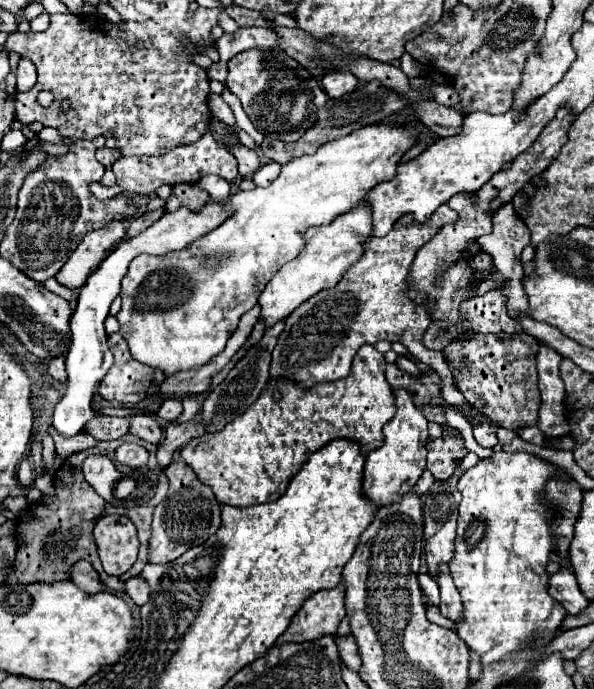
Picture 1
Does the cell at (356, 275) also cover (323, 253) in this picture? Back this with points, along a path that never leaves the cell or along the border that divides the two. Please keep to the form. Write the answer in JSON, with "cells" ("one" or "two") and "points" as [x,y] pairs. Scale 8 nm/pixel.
{"cells":"two","points":[[327,289],[334,288],[343,277],[343,274],[347,273],[349,266],[354,264],[354,261],[359,260],[363,247]]}

